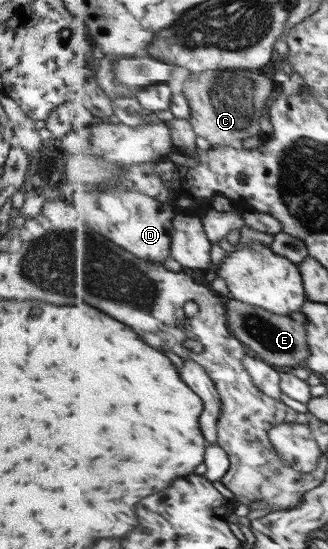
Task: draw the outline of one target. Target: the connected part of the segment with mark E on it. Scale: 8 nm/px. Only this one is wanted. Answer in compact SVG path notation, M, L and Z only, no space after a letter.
M235 298L226 299L226 309L230 331L249 348L253 355L270 365L297 367L311 356L307 342L305 324L293 320L279 310L266 311Z

